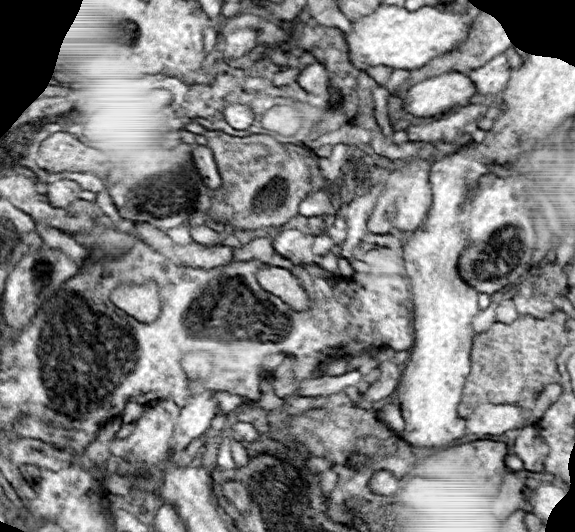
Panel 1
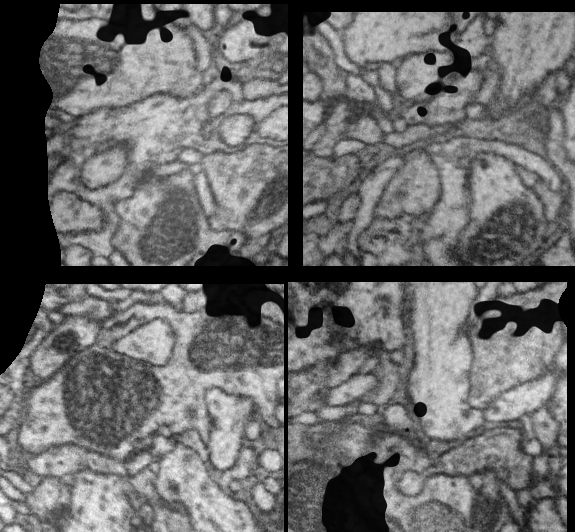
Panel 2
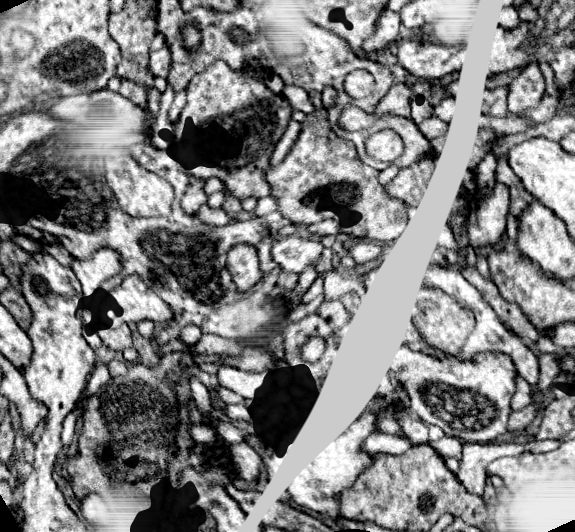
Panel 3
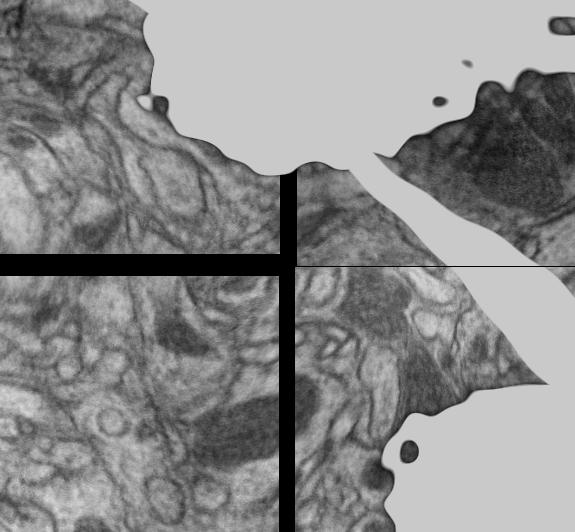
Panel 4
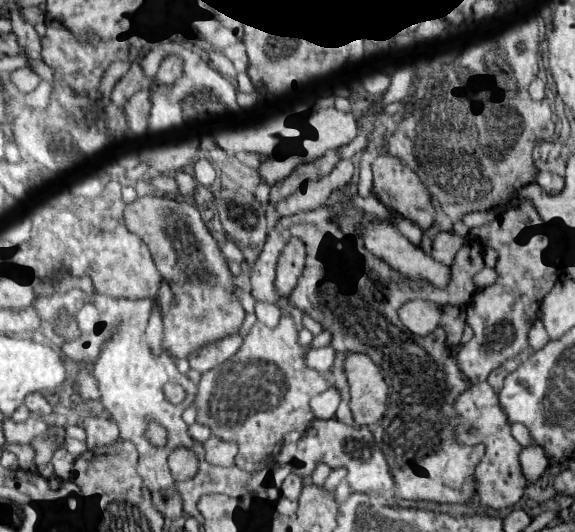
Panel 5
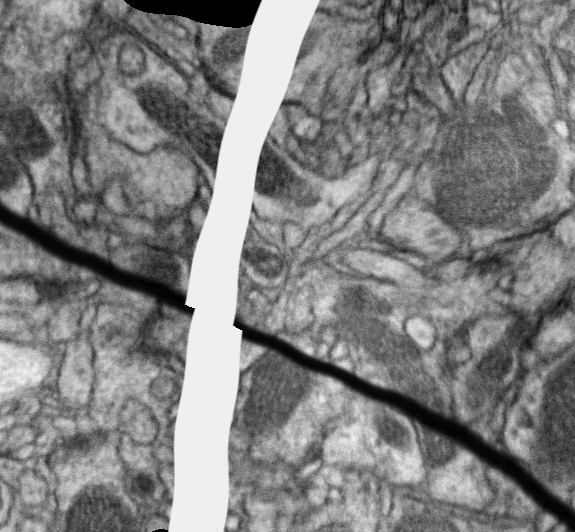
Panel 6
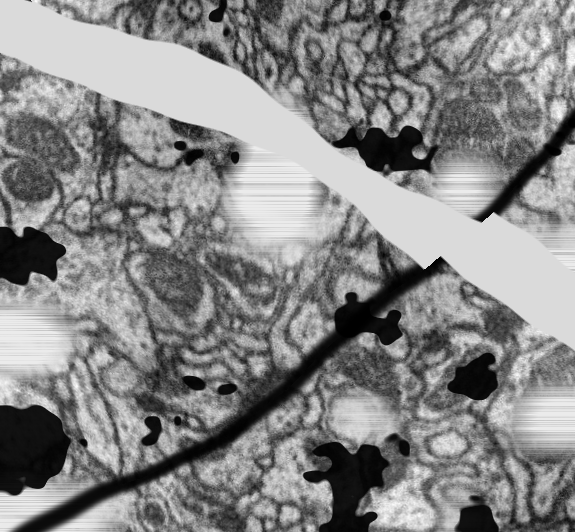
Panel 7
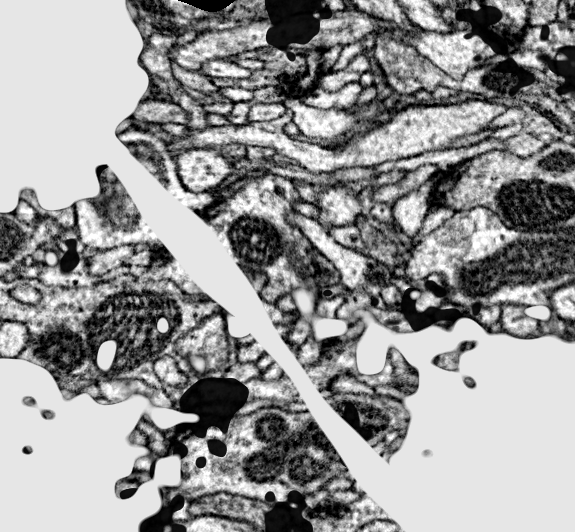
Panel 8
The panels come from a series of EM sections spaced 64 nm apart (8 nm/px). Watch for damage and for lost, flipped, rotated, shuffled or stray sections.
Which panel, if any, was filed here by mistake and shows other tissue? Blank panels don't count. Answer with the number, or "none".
8

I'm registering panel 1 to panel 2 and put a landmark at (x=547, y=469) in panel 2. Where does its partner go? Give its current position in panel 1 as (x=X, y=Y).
(x=525, y=483)

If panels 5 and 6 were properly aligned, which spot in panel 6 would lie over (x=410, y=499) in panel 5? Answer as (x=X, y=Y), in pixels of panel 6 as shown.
(x=449, y=496)

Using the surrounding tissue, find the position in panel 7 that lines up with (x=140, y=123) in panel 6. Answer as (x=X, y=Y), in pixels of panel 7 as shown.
(x=167, y=141)

